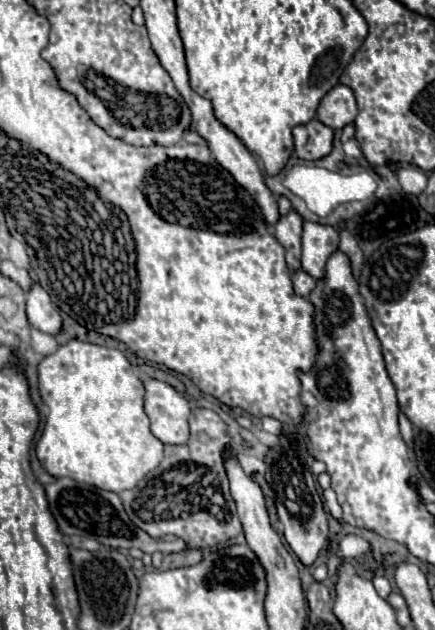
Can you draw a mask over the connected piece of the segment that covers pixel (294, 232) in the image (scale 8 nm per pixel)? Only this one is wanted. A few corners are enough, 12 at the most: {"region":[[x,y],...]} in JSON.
{"region":[[297,210],[279,216],[273,236],[287,250],[287,266],[301,268],[301,226]]}

